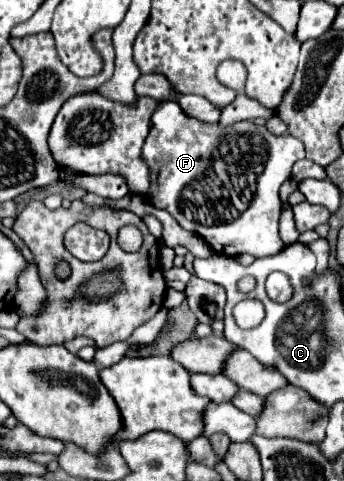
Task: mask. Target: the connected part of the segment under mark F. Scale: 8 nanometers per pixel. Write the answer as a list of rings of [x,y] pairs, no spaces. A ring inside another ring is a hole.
[[[162,100],[152,114],[152,130],[142,148],[142,160],[150,170],[150,190],[146,198],[156,208],[168,210],[182,228],[208,240],[212,250],[220,254],[252,254],[256,258],[272,256],[284,248],[278,234],[278,216],[282,210],[280,186],[290,178],[290,168],[300,158],[304,158],[304,146],[288,134],[272,136],[264,126],[254,126],[252,122],[238,122],[232,126],[202,124],[184,116],[176,100]],[[244,188],[252,194],[246,194]]]

